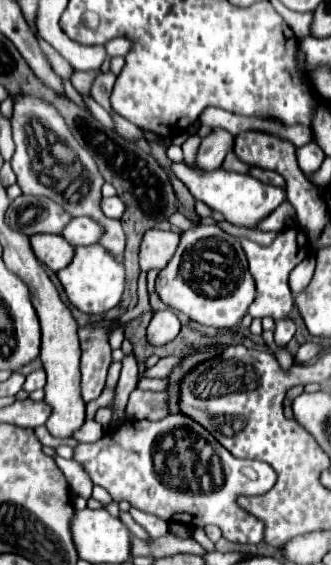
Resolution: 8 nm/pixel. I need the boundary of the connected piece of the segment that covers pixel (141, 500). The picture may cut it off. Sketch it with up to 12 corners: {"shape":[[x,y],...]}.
{"shape":[[185,414],[125,420],[75,446],[133,508],[259,544],[237,504],[275,470]]}

